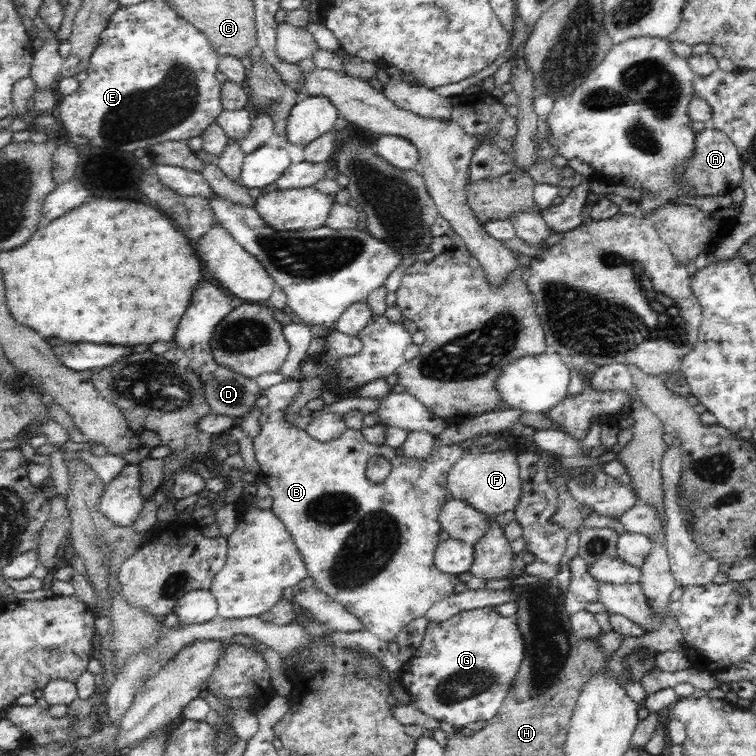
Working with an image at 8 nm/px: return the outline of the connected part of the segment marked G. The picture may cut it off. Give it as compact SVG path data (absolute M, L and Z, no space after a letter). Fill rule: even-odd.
M492 606L474 608L443 621L429 621L418 650L401 666L400 680L420 713L435 718L447 728L462 728L468 722L486 722L496 716L513 688L524 655L524 635L514 617L504 618Z

